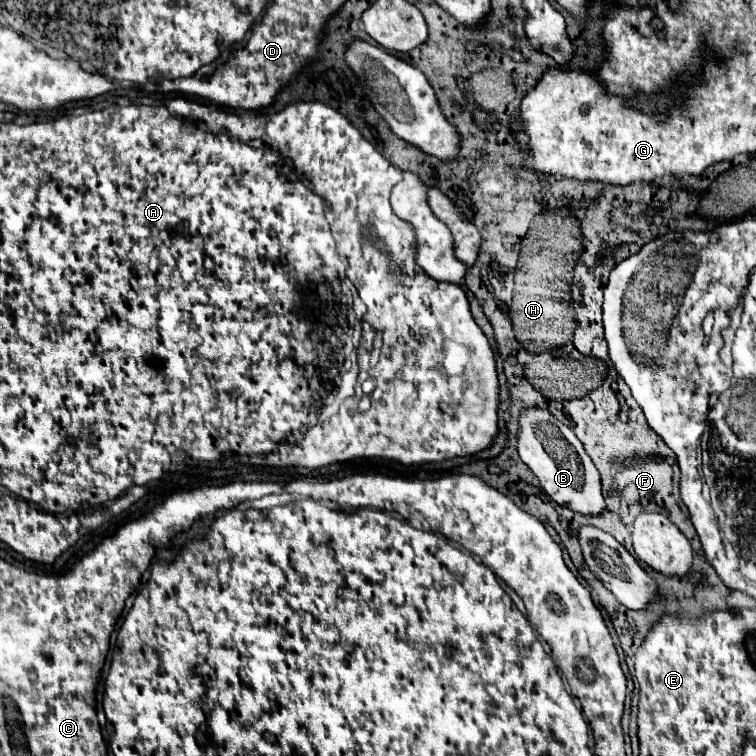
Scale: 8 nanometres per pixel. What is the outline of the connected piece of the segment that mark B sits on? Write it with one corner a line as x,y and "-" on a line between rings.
542,409
522,411
518,453
520,459
530,467
530,471
538,477
544,493
558,505
564,505
580,515
602,515
606,511
598,469
586,455
574,431
548,411

